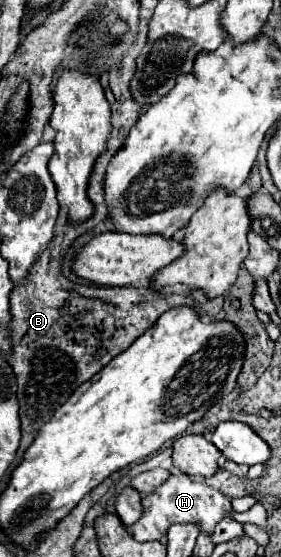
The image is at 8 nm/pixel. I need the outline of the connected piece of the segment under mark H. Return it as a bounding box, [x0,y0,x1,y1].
[127,475,247,541]

